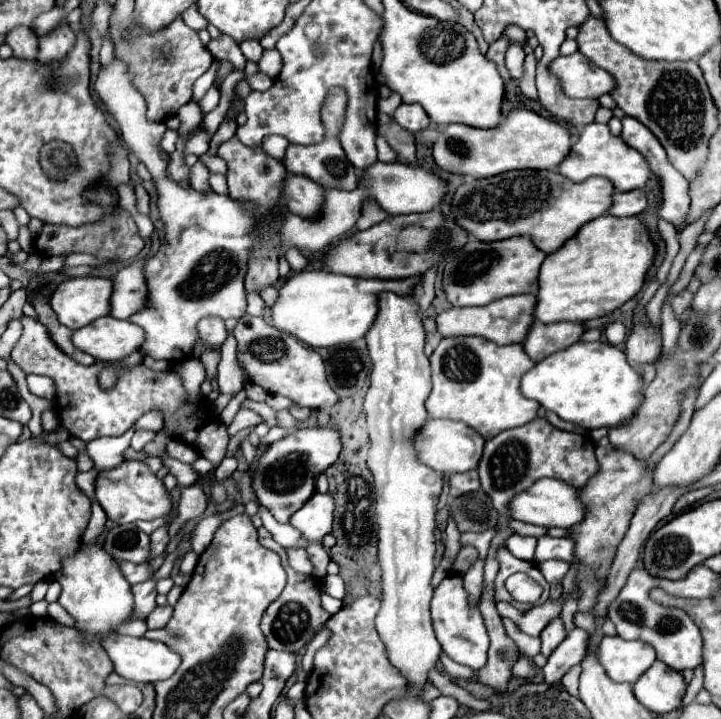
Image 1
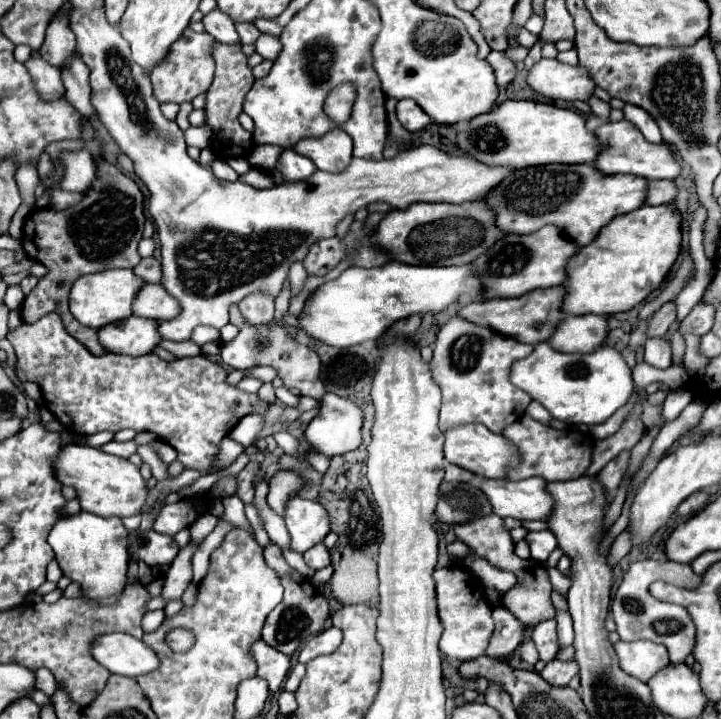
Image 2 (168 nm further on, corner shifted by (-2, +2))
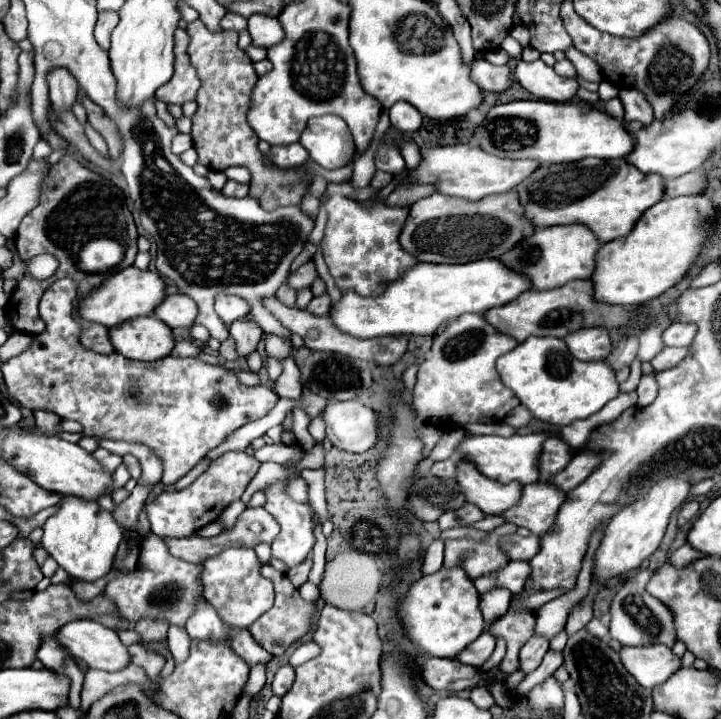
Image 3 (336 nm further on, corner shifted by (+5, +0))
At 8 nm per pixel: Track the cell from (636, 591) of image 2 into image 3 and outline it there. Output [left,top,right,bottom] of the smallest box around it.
[611,570,675,648]

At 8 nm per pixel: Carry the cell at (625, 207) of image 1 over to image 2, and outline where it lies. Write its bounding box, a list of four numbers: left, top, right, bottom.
[646,180,676,206]

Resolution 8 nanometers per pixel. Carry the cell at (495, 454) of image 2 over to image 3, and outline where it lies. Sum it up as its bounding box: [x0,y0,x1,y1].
[457,434,547,484]

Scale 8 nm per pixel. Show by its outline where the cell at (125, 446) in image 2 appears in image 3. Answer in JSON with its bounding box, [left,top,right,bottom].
[93,448,123,472]

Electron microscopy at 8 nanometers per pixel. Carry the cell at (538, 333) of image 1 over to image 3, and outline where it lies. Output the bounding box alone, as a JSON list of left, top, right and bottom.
[565,328,611,360]

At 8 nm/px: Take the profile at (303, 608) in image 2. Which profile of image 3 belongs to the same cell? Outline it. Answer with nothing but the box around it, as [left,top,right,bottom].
[249,564,315,656]

